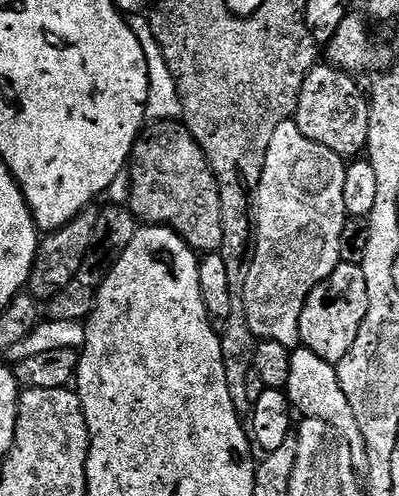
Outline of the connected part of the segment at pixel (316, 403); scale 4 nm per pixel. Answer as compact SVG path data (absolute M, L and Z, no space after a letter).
M294 350L291 354L291 377L287 394L292 410L298 416L327 421L327 425L340 431L349 443L353 464L358 469L365 468L367 449L363 445L363 433L359 433L359 421L355 421L351 401L347 401L347 393L343 393L343 385L339 385L339 377L334 364L323 361L323 357L315 357L315 353L310 351Z

